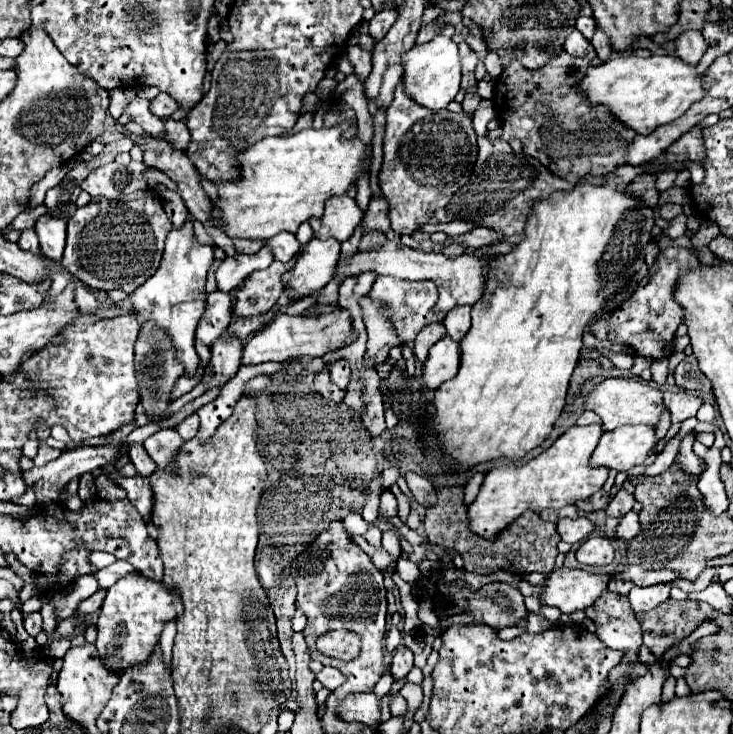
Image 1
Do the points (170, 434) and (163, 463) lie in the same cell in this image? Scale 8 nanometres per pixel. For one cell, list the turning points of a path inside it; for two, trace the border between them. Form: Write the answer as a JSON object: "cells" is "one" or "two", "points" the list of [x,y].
{"cells":"one","points":[[167,449]]}

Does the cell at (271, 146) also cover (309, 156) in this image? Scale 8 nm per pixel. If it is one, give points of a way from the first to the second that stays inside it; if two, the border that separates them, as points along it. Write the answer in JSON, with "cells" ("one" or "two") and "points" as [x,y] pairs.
{"cells":"one","points":[[280,151],[295,157]]}

